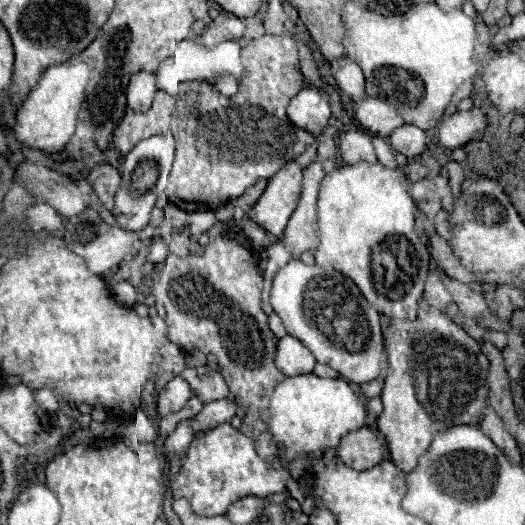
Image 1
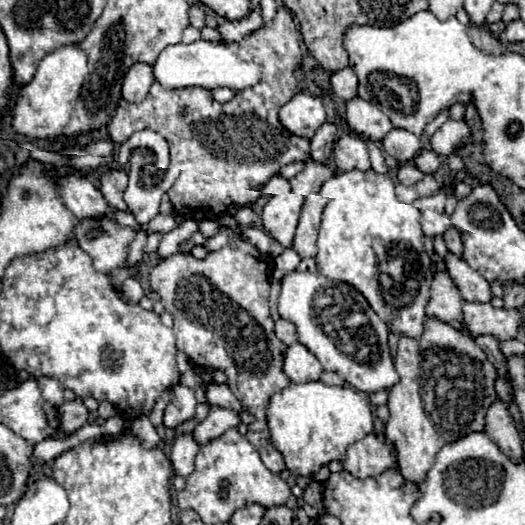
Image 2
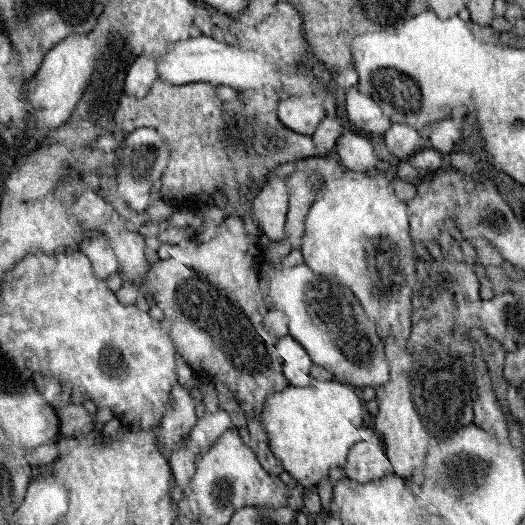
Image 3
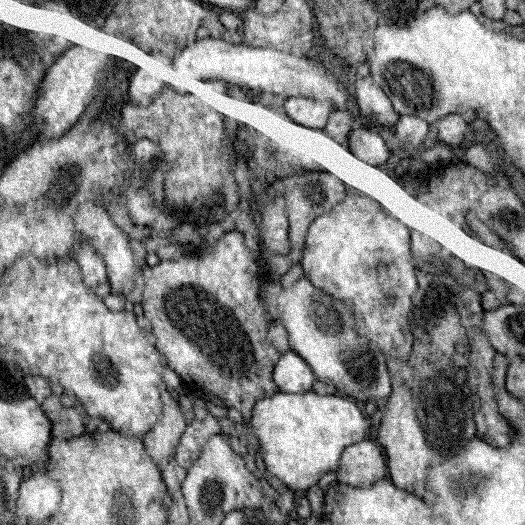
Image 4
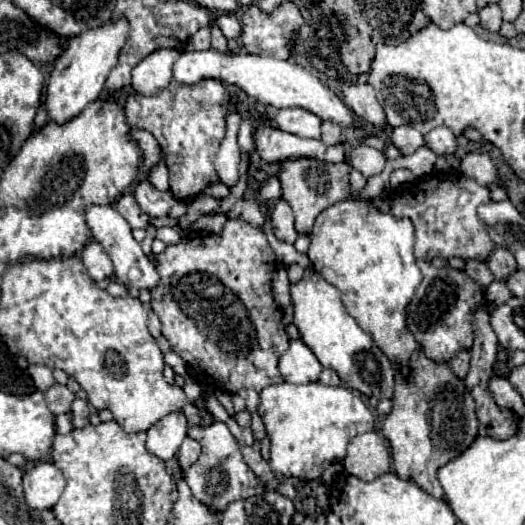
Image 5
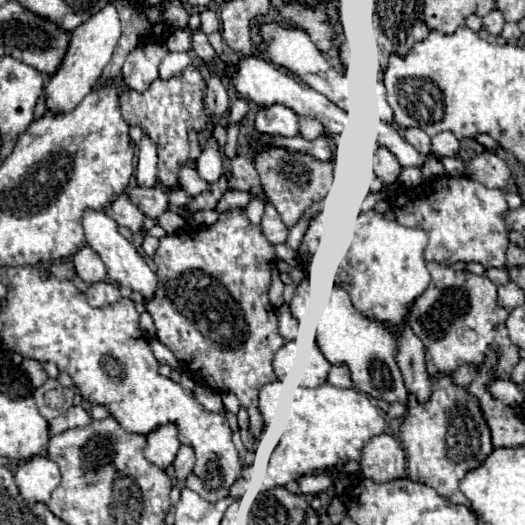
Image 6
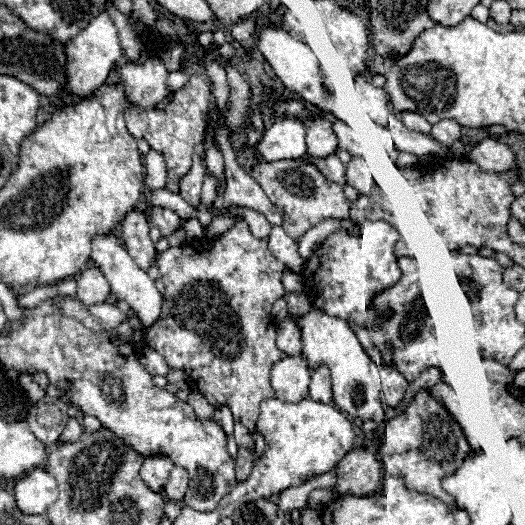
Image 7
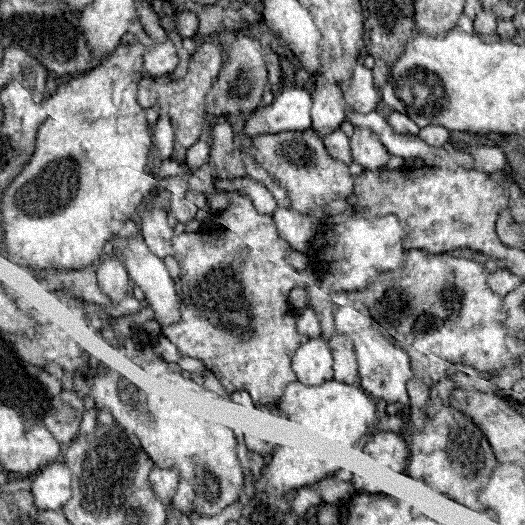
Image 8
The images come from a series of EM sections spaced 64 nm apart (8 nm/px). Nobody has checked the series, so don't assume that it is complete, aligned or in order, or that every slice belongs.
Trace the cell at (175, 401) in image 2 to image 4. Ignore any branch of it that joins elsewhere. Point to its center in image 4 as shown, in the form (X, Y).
(160, 444)

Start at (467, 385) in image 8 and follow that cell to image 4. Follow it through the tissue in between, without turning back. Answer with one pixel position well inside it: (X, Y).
(515, 412)

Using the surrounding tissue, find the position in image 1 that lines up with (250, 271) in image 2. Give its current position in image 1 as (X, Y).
(243, 263)

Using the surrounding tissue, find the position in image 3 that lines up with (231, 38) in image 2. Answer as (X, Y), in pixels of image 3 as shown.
(233, 35)

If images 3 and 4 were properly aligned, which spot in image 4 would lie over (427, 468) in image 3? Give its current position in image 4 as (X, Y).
(428, 481)

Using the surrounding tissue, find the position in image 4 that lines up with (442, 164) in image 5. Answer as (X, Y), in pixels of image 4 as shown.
(447, 153)

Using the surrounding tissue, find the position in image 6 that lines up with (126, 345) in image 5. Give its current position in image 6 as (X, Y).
(121, 344)

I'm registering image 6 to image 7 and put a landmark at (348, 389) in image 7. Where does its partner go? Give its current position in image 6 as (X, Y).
(371, 375)

